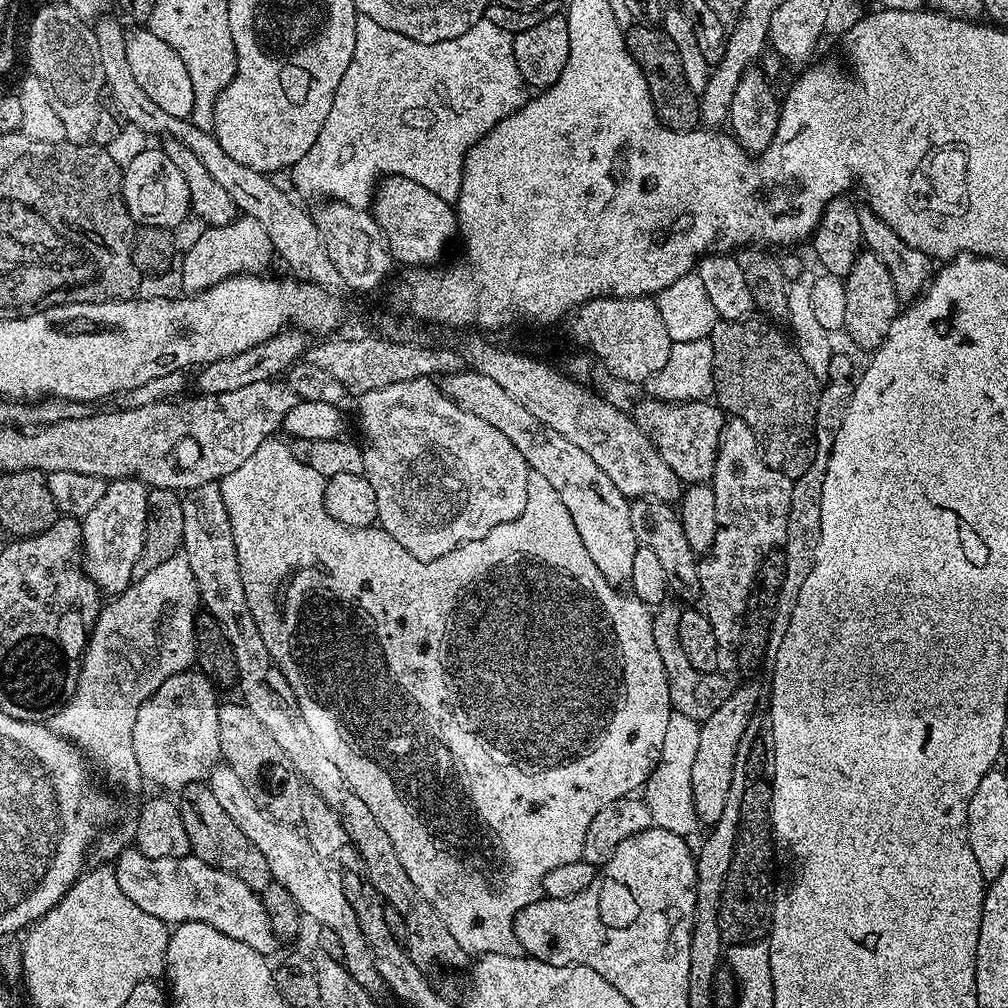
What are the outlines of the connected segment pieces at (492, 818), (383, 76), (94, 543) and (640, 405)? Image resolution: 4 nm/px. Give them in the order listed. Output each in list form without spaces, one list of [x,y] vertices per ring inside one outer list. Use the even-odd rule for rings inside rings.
[[[280,438],[262,442],[262,446],[258,446],[258,450],[254,450],[254,454],[250,454],[250,458],[246,458],[246,462],[242,462],[238,470],[234,470],[234,474],[226,474],[224,479],[219,481],[222,498],[226,502],[226,514],[230,514],[230,530],[234,530],[234,546],[238,550],[238,566],[242,570],[242,582],[246,586],[246,602],[250,602],[250,614],[254,614],[254,622],[258,622],[258,631],[262,633],[262,642],[266,642],[266,650],[270,650],[272,660],[284,675],[284,681],[294,690],[296,701],[302,710],[302,718],[306,718],[310,730],[314,730],[314,738],[318,738],[318,743],[322,746],[322,750],[326,750],[330,762],[334,762],[334,766],[342,770],[342,778],[346,778],[354,794],[358,794],[358,798],[362,798],[362,802],[370,806],[370,814],[378,818],[378,826],[382,826],[382,830],[386,830],[386,834],[390,837],[390,842],[394,842],[394,850],[398,854],[398,862],[402,862],[402,870],[406,870],[410,882],[414,882],[414,886],[419,888],[424,900],[430,902],[434,910],[438,910],[442,922],[446,922],[446,930],[454,934],[458,946],[462,946],[462,950],[469,954],[493,952],[517,955],[521,947],[514,938],[512,919],[522,908],[541,899],[542,881],[546,878],[546,874],[550,874],[550,870],[554,870],[554,866],[566,866],[566,862],[574,862],[583,857],[586,830],[590,828],[594,814],[598,814],[598,810],[602,810],[616,800],[631,797],[635,793],[632,792],[635,788],[636,791],[643,789],[660,757],[662,741],[666,738],[666,726],[670,723],[674,709],[670,702],[670,686],[666,682],[666,670],[662,670],[662,658],[658,658],[658,650],[654,650],[653,609],[643,604],[637,596],[628,594],[619,596],[616,593],[619,591],[608,583],[602,570],[594,566],[594,558],[586,554],[586,546],[582,546],[582,538],[578,538],[578,526],[574,526],[574,518],[570,518],[570,510],[562,506],[562,498],[558,498],[554,486],[550,486],[550,482],[546,482],[546,478],[542,478],[542,474],[537,472],[529,471],[526,510],[522,510],[522,514],[514,518],[514,522],[506,522],[490,530],[486,538],[478,542],[470,542],[442,558],[433,560],[414,558],[406,550],[402,550],[402,545],[394,542],[394,538],[390,538],[390,534],[386,534],[379,526],[351,528],[340,520],[330,518],[324,501],[325,483],[326,477],[318,474],[318,470],[314,470],[306,462],[298,462],[298,458],[290,454],[288,444],[280,441]]]
[[[357,15],[354,30],[354,58],[350,58],[350,66],[346,66],[346,74],[342,74],[342,82],[338,82],[338,90],[334,90],[334,102],[330,106],[330,114],[326,114],[326,122],[322,122],[322,134],[318,134],[318,139],[306,150],[302,158],[298,158],[298,162],[290,170],[290,176],[296,183],[297,190],[304,196],[324,196],[320,198],[341,200],[343,204],[364,208],[371,205],[378,177],[387,174],[405,176],[418,182],[418,186],[426,186],[426,190],[434,190],[438,198],[449,202],[455,201],[462,186],[466,154],[499,120],[506,118],[512,112],[517,112],[526,99],[526,85],[518,70],[518,62],[514,62],[512,38],[513,33],[502,30],[502,26],[490,22],[487,18],[482,18],[477,24],[472,24],[470,30],[466,30],[466,34],[458,38],[450,38],[446,42],[423,44],[414,42],[394,30],[386,30],[386,26],[378,26],[374,18]]]
[[[139,478],[113,480],[102,498],[98,498],[94,510],[82,518],[84,569],[105,597],[120,596],[134,580],[134,566],[146,538],[148,493],[149,489]]]
[[[643,398],[636,404],[636,409],[631,409],[630,415],[636,425],[641,428],[654,442],[658,454],[662,454],[666,466],[674,470],[674,474],[685,485],[707,484],[714,474],[716,455],[720,450],[720,438],[726,423],[726,413],[719,404],[708,400],[688,400],[685,404],[671,404],[668,400],[657,400],[655,398]]]

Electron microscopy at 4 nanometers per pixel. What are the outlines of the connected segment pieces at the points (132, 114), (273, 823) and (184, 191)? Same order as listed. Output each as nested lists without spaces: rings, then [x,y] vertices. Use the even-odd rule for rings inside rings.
[[[105,14],[99,19],[95,21],[94,24],[95,30],[96,30],[96,37],[98,38],[98,51],[100,51],[100,57],[102,61],[102,74],[104,75],[104,87],[106,89],[106,96],[107,99],[112,99],[110,101],[111,107],[115,109],[117,113],[127,123],[133,124],[134,126],[138,126],[139,129],[143,130],[148,134],[149,137],[155,138],[155,136],[160,136],[159,138],[171,138],[174,140],[177,140],[178,142],[182,142],[186,146],[190,146],[190,150],[194,150],[194,154],[198,154],[198,158],[202,158],[202,162],[206,166],[206,170],[210,170],[210,174],[214,174],[214,178],[217,179],[219,183],[222,185],[222,190],[226,190],[226,194],[230,194],[230,198],[234,203],[236,203],[237,209],[243,215],[249,216],[250,218],[254,218],[258,221],[258,223],[261,224],[263,230],[266,230],[268,235],[270,236],[270,240],[273,244],[273,250],[275,252],[275,255],[279,257],[281,260],[284,259],[286,263],[289,264],[290,267],[293,268],[293,273],[299,274],[303,279],[309,280],[311,284],[318,284],[322,286],[323,288],[329,289],[329,290],[336,290],[341,287],[342,281],[340,279],[340,275],[338,274],[338,270],[334,270],[334,262],[330,262],[330,254],[326,254],[326,242],[322,242],[322,234],[318,234],[318,226],[316,225],[316,218],[315,215],[311,211],[307,212],[306,209],[303,208],[300,204],[295,204],[294,201],[291,200],[290,197],[287,196],[286,193],[283,192],[282,189],[279,188],[278,185],[275,184],[273,177],[271,175],[265,174],[263,172],[259,172],[258,170],[250,170],[250,166],[242,166],[242,162],[234,162],[234,158],[230,158],[230,154],[226,150],[222,150],[222,146],[220,145],[219,139],[207,127],[201,126],[199,124],[192,123],[191,119],[188,118],[177,118],[174,116],[171,116],[170,114],[166,114],[166,110],[161,110],[159,106],[154,106],[154,102],[148,95],[146,95],[146,90],[142,90],[142,86],[138,86],[138,82],[134,78],[134,73],[130,71],[130,65],[128,63],[128,60],[126,59],[126,28],[123,28],[122,25],[119,24],[118,21],[115,20],[114,17],[112,17],[112,14]]]
[[[218,763],[209,773],[206,783],[214,798],[218,798],[222,810],[226,810],[226,814],[230,814],[230,819],[238,825],[238,830],[242,830],[242,834],[246,834],[246,838],[250,838],[250,842],[258,846],[262,858],[266,858],[266,863],[270,866],[273,881],[290,890],[290,895],[294,902],[298,902],[301,913],[307,919],[309,916],[316,920],[317,925],[330,926],[330,930],[338,933],[338,938],[342,941],[342,963],[354,978],[354,982],[358,982],[358,986],[362,986],[367,992],[379,993],[382,981],[378,966],[374,966],[374,953],[370,950],[370,942],[366,942],[366,937],[358,927],[358,917],[342,890],[342,882],[324,865],[322,858],[314,854],[303,831],[291,823],[274,819],[260,808],[258,802],[250,798],[246,786],[242,786],[238,774],[234,774],[234,770],[230,770],[226,763]]]
[[[149,146],[144,153],[125,165],[122,171],[126,210],[137,225],[176,230],[184,219],[189,219],[192,203],[186,178],[182,178],[182,170],[170,162],[161,147]]]

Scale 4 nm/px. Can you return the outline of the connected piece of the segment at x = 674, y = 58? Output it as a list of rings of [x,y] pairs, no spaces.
[[[643,22],[629,27],[626,32],[628,52],[638,62],[642,74],[646,78],[648,94],[660,123],[682,132],[691,132],[701,123],[700,102],[697,93],[690,90],[686,82],[686,74],[682,70],[682,58],[678,54],[678,46],[664,33],[663,27]]]

